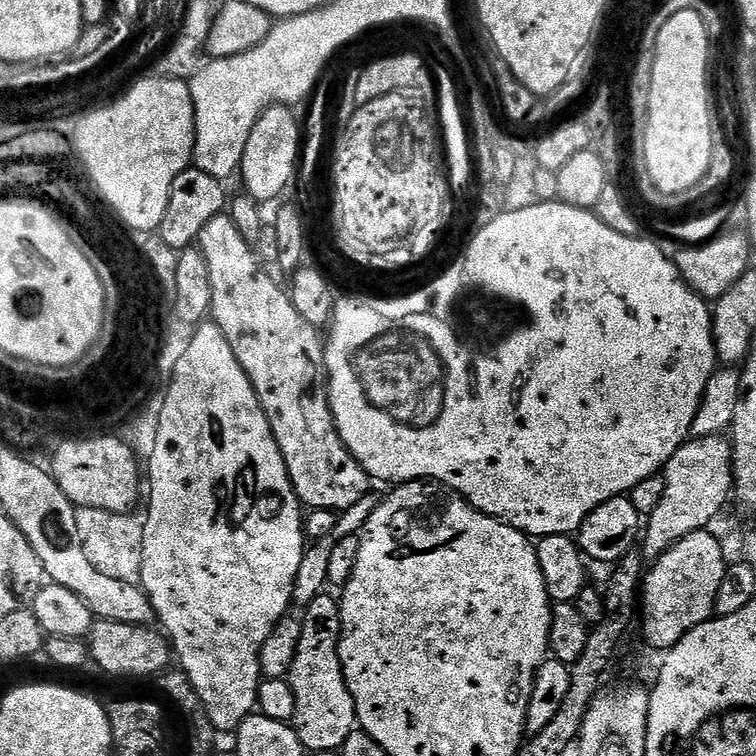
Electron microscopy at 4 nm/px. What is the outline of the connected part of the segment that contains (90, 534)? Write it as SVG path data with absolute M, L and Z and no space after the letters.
M73 505L72 508L74 526L77 527L78 540L82 542L86 560L110 578L139 587L142 566L142 534L145 533L146 514L142 512L112 513L95 510L94 507L76 505Z

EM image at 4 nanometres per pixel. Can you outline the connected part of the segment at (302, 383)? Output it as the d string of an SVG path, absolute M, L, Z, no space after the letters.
M228 214L215 216L214 218L210 218L210 222L206 222L206 227L202 229L202 234L198 241L198 247L202 258L206 260L206 270L210 272L210 298L212 299L211 323L216 324L222 330L222 334L226 334L226 342L230 342L230 350L234 350L234 358L238 358L242 370L246 370L246 378L250 378L250 382L254 386L254 394L258 398L258 402L270 422L270 430L274 434L274 438L278 442L278 450L286 462L286 470L288 471L292 488L296 492L296 499L308 510L332 511L337 514L349 510L350 506L354 506L356 502L362 500L364 495L373 491L374 481L368 475L368 471L344 449L344 444L340 441L340 436L336 432L336 424L332 421L332 408L328 405L327 391L320 390L320 393L316 396L316 384L323 385L326 380L326 369L324 366L325 347L322 345L321 333L316 326L311 325L310 322L306 322L298 314L298 311L292 305L289 293L284 288L280 289L266 273L260 272L264 270L262 270L262 266L257 260L253 249L244 242L242 235L238 234L238 229Z

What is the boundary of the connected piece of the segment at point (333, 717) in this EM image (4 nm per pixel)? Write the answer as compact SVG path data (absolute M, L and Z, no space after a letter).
M318 595L302 614L298 654L294 654L294 666L290 666L286 677L290 690L294 690L294 714L290 723L305 753L339 753L346 738L350 738L350 734L358 728L354 698L344 677L344 667L340 664L339 599L335 595Z

